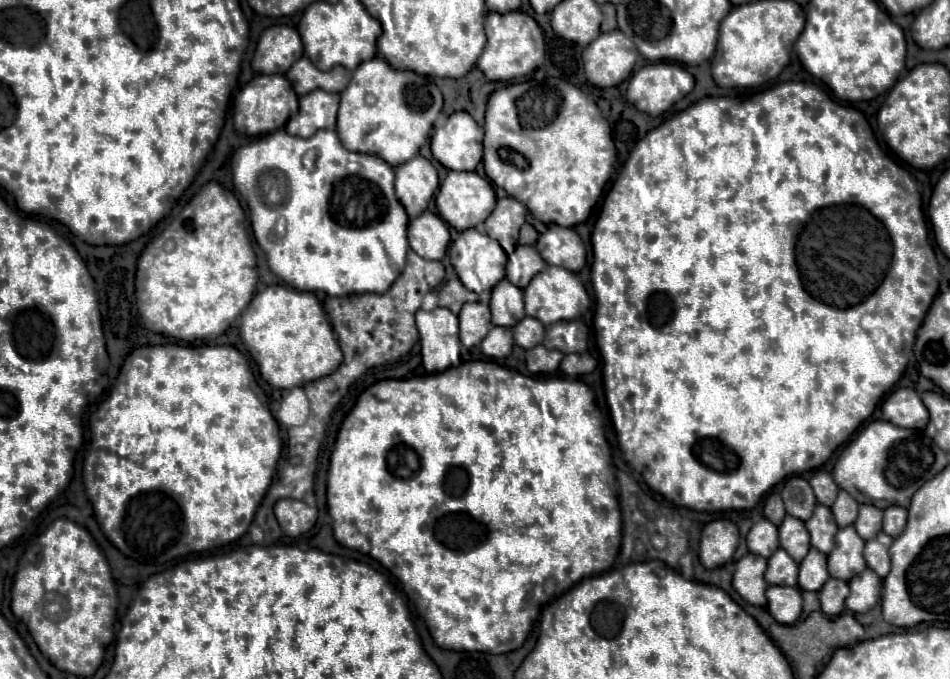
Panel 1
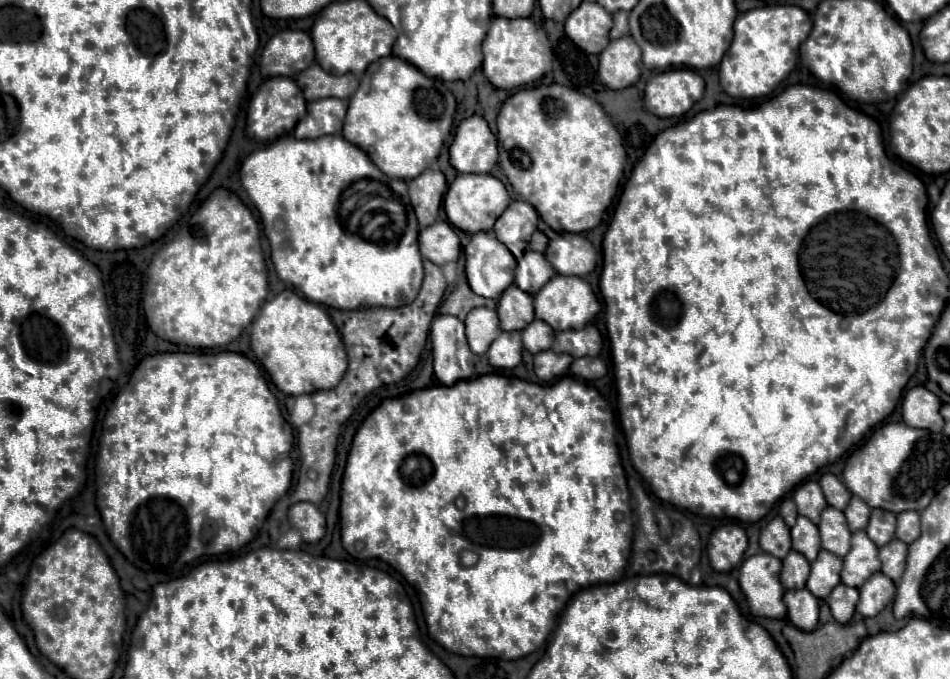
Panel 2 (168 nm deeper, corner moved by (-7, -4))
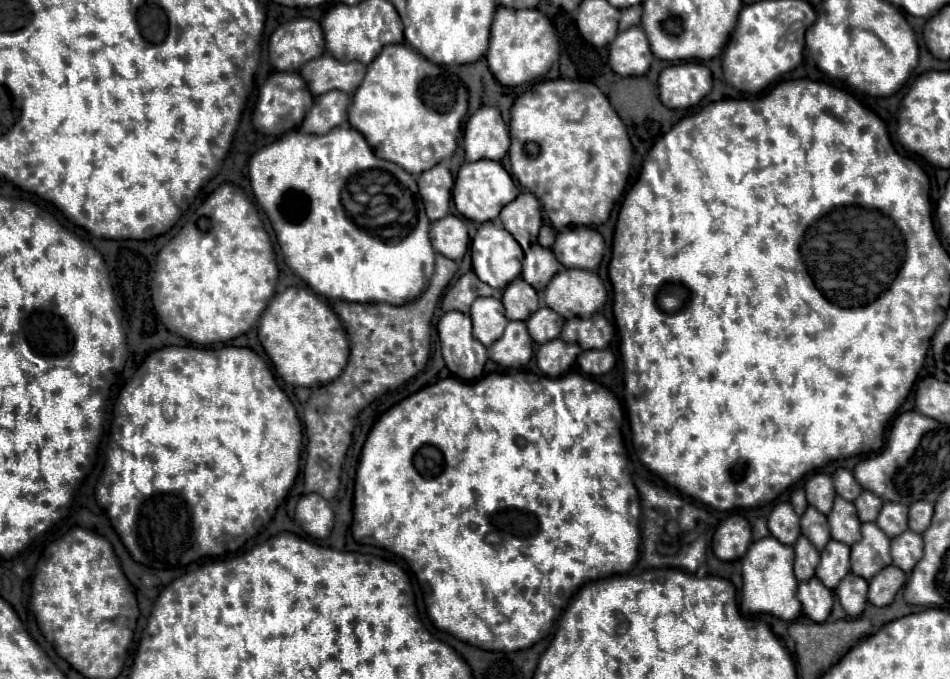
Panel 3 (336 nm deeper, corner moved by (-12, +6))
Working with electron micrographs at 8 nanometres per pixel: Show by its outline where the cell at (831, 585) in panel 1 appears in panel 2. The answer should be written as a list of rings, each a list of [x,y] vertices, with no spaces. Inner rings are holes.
[[[839,583],[825,601],[827,601],[833,617],[839,623],[847,623],[855,613],[855,605],[859,601],[859,591],[855,587],[847,587],[847,585]]]

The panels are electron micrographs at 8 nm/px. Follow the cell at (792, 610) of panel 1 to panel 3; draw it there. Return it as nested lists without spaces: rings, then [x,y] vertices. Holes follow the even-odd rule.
[[[812,577],[804,583],[798,583],[796,597],[802,603],[802,613],[808,615],[812,621],[822,623],[830,615],[832,591],[828,587],[824,587],[816,577]]]

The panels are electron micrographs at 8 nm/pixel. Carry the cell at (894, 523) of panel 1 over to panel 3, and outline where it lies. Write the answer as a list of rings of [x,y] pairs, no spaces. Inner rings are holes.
[[[924,501],[912,503],[908,513],[908,527],[914,533],[924,533],[932,521],[932,511],[934,511],[932,503],[924,503]]]

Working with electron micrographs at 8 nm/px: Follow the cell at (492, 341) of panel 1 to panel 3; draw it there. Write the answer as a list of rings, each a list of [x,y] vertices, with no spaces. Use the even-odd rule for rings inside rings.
[[[510,321],[504,335],[488,347],[492,361],[502,367],[522,367],[532,357],[532,339],[524,321]]]

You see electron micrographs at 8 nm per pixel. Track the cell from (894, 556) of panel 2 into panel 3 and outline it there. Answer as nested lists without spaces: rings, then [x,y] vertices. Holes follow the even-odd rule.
[[[904,531],[902,535],[892,539],[892,565],[900,567],[906,575],[910,575],[912,567],[920,561],[922,547],[922,535],[914,531]]]

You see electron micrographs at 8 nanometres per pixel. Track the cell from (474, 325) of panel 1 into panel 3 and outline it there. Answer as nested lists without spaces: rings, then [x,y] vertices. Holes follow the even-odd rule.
[[[480,297],[472,303],[472,333],[474,337],[482,343],[482,345],[492,345],[502,333],[504,327],[508,323],[508,319],[504,317],[504,307],[502,301],[494,299],[494,297]]]

